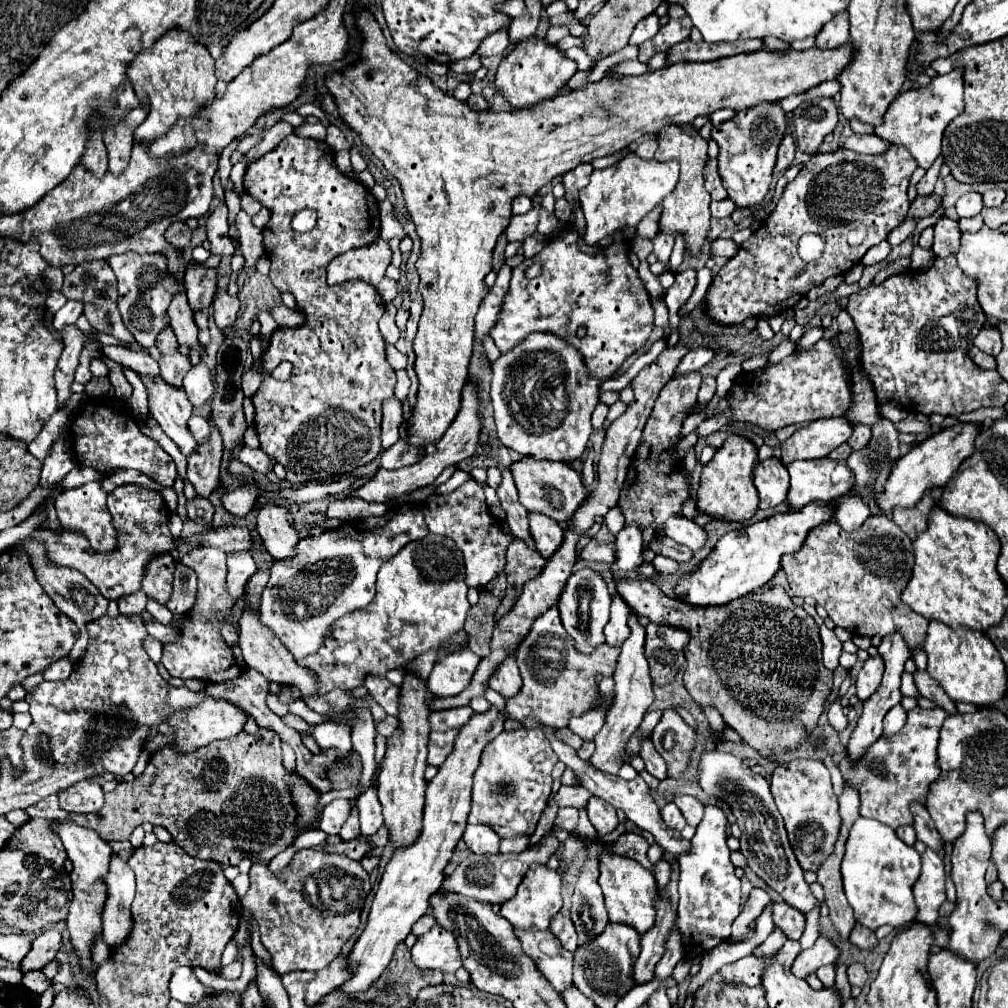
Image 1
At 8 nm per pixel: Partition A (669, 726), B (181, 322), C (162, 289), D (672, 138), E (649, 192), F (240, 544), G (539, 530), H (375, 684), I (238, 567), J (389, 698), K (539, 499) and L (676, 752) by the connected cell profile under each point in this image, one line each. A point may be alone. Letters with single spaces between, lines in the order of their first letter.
A L
B
C
D
E
F
G
H J
I
K

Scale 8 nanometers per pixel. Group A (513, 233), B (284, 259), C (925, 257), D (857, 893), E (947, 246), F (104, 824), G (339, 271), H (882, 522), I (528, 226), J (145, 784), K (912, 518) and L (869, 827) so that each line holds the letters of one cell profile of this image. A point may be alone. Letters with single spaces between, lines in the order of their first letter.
A I
B
C
D L
E
F J
G
H
K

